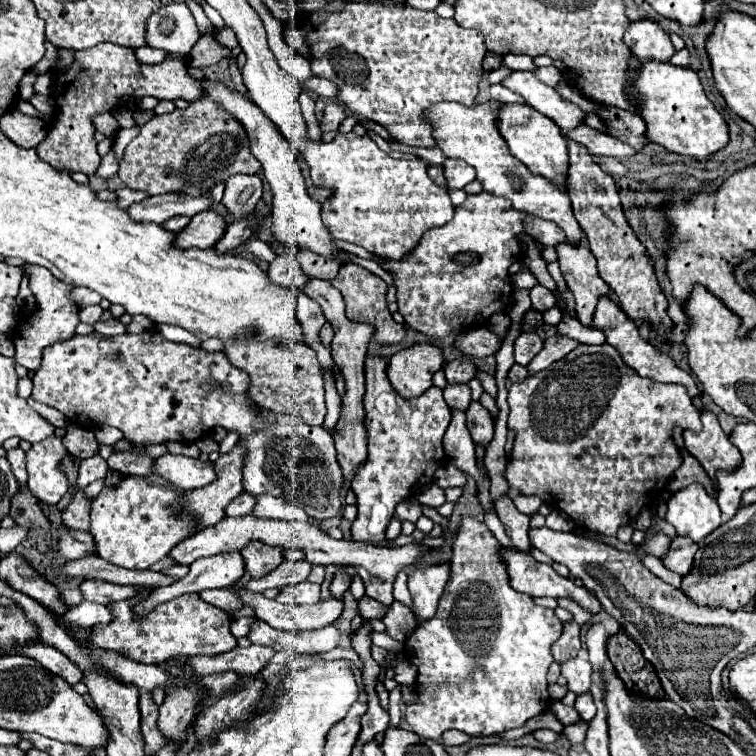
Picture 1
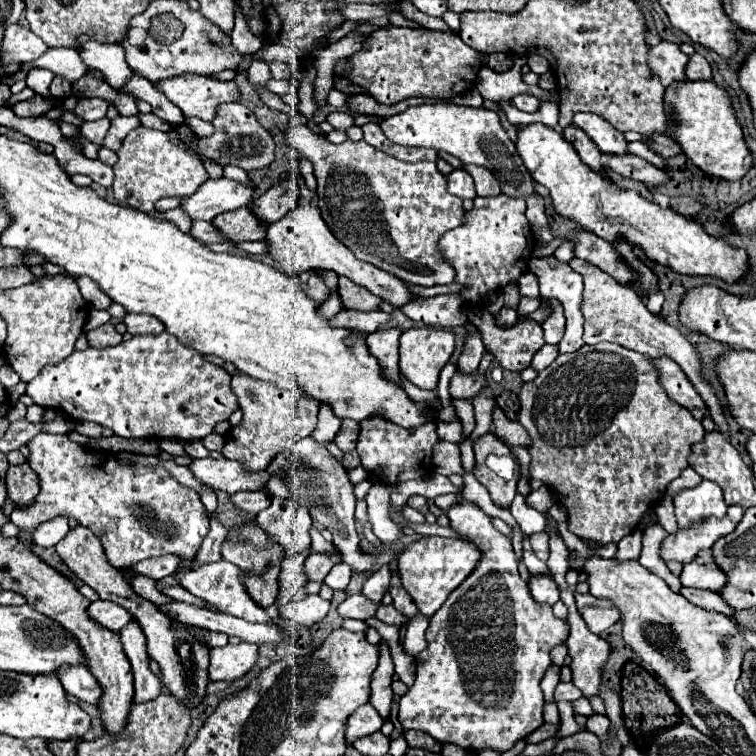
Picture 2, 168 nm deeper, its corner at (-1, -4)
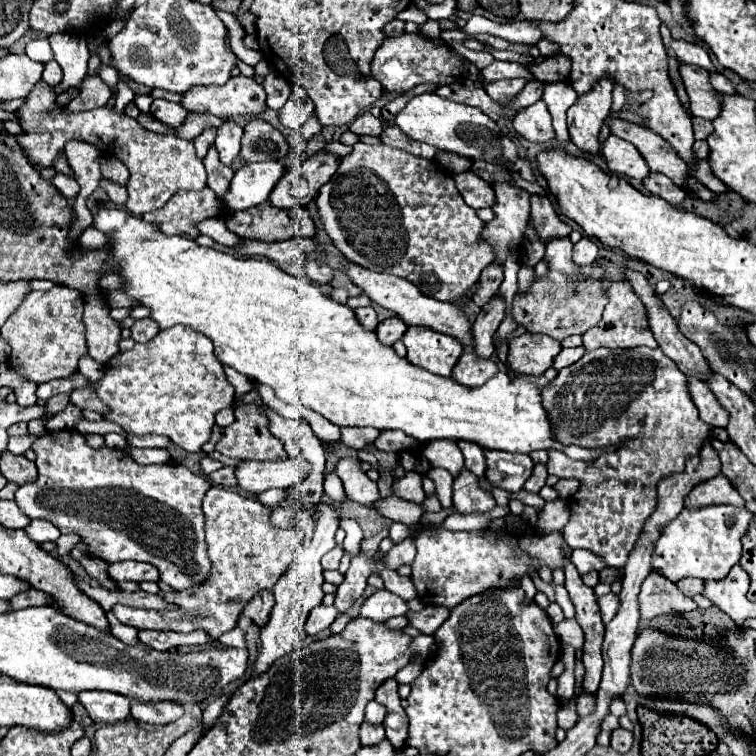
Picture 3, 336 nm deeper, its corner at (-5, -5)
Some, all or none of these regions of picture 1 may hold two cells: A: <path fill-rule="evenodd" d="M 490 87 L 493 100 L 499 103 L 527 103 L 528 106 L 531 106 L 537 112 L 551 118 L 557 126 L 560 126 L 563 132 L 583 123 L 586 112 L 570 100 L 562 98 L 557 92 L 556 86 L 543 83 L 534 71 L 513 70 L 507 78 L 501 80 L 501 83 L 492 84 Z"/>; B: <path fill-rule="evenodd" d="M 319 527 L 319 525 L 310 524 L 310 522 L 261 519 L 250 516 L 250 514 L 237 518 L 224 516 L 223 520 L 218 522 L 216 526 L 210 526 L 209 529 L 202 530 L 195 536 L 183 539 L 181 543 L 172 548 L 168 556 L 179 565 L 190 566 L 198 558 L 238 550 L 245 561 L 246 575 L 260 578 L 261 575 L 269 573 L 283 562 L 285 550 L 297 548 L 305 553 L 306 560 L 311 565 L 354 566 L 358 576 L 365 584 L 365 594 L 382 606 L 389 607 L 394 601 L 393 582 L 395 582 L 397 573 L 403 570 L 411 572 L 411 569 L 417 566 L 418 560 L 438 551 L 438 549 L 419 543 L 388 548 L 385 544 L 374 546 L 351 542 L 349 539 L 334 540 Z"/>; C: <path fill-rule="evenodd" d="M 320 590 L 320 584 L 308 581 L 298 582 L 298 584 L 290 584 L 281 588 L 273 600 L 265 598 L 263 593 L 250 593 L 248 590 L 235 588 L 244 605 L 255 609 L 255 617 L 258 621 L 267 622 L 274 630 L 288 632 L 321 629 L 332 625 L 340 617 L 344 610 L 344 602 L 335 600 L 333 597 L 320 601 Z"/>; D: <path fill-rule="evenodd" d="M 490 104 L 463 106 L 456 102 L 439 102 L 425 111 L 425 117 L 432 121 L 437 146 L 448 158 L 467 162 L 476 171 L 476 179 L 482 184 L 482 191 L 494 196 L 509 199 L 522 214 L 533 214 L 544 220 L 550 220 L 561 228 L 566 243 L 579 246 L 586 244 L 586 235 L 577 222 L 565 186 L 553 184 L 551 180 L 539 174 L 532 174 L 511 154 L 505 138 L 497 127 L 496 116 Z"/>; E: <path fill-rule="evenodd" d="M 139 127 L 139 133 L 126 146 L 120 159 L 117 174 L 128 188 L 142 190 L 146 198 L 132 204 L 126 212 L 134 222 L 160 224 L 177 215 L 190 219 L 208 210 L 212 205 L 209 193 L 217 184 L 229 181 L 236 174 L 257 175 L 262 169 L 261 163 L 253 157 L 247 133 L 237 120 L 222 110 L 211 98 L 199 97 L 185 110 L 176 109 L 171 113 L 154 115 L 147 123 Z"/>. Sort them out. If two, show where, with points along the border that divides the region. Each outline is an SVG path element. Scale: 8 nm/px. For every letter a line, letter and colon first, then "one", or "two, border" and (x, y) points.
A: two, border (499, 83), (518, 93), (525, 102)
B: two, border (285, 549), (280, 545), (265, 543), (259, 539), (251, 539), (239, 550)
C: two, border (274, 600), (276, 599), (288, 604), (305, 604), (320, 601)
D: one
E: two, border (208, 194), (191, 196), (185, 193), (167, 192), (146, 197)

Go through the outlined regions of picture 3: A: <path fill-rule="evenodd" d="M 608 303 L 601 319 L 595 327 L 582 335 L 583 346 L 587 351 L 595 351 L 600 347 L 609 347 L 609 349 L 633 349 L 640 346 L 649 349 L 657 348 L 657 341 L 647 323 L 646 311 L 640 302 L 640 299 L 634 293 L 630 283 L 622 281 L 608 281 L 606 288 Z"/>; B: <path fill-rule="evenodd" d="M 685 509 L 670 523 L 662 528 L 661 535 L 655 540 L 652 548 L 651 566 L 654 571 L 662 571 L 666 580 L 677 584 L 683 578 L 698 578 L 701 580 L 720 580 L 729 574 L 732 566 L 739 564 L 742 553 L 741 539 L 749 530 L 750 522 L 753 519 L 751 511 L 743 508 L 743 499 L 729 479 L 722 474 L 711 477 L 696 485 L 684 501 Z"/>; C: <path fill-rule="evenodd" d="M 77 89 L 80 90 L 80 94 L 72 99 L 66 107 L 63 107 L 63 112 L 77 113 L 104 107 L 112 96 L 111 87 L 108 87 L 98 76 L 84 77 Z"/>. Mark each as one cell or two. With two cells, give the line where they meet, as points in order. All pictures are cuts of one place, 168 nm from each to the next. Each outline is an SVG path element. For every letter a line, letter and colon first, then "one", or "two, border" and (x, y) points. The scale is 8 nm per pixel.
A: one
B: two, border (742, 507), (730, 504), (711, 504), (699, 508), (685, 509)
C: one

